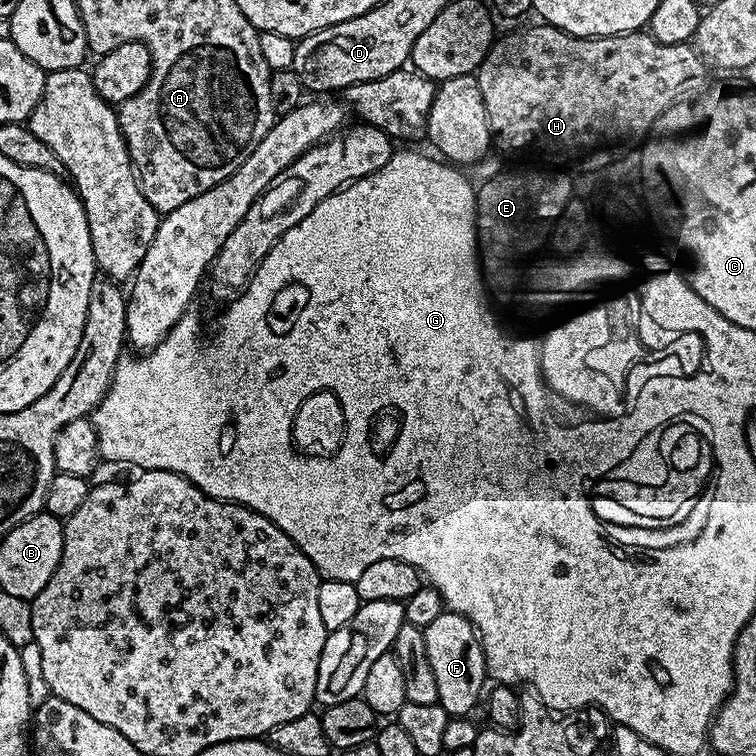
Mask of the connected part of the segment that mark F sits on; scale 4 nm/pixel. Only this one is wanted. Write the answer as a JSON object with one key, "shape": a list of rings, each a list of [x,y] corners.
{"shape":[[[445,611],[423,628],[426,638],[426,654],[430,657],[430,666],[434,669],[434,678],[438,685],[438,698],[449,717],[471,717],[476,703],[481,703],[485,691],[484,680],[489,679],[484,651],[476,628],[457,612]]]}

